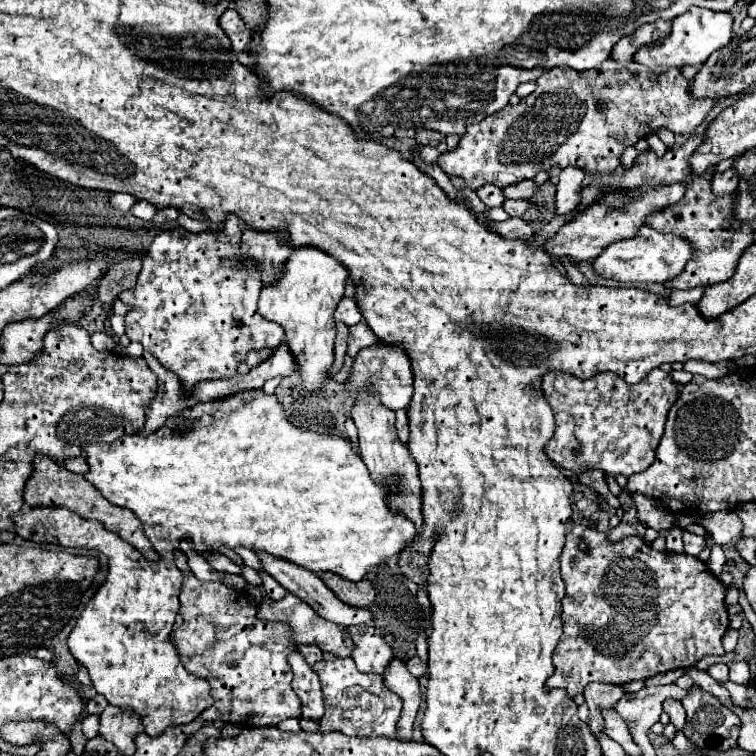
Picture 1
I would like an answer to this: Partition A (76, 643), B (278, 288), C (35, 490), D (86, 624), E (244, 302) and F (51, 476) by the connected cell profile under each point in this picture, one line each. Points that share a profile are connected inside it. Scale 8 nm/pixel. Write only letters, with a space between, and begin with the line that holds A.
A D
B
C F
E

